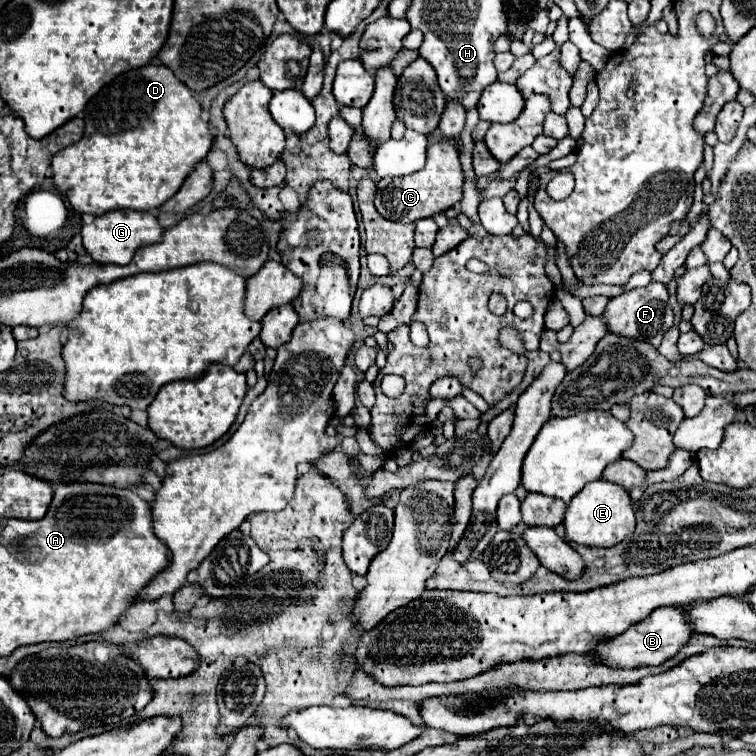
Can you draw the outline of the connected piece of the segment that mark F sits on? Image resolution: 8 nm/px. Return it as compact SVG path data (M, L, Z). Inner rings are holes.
M650 283L648 287L632 289L628 293L622 293L620 297L612 297L602 315L608 333L636 341L646 341L652 347L658 347L666 331L674 325L674 315L668 305L668 291L662 283Z

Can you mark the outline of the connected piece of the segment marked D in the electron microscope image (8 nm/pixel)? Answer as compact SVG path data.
M144 65L116 77L88 101L82 113L86 123L82 139L52 157L54 187L66 195L76 213L92 213L98 217L112 209L156 211L180 189L194 165L202 161L212 147L214 135L210 133L210 125L200 119L200 111L200 103L188 87L164 65Z

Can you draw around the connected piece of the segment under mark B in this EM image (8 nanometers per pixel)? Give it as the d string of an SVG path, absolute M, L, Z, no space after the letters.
M660 607L654 609L646 619L628 627L622 635L602 639L590 653L596 655L596 661L618 667L618 669L636 669L644 665L662 665L666 659L674 657L690 639L692 627L686 619L688 611L684 607Z

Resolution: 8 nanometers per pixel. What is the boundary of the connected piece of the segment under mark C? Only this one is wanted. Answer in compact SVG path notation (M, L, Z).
M438 141L428 147L424 169L420 169L408 177L380 179L374 205L376 205L378 213L388 221L416 223L418 219L432 217L432 215L442 213L442 211L454 207L456 203L460 203L462 185L464 185L464 171L460 165L460 153L458 153L456 145L450 141Z

